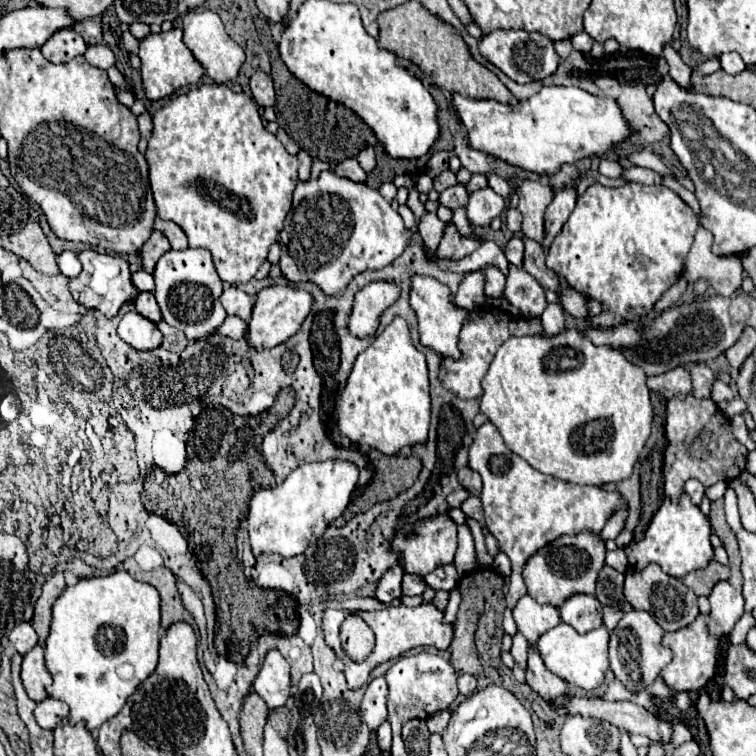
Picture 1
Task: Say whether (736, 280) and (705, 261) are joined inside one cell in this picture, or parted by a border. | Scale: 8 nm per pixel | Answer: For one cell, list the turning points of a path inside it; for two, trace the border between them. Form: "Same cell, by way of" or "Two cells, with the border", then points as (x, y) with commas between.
Same cell, by way of (719, 273)

